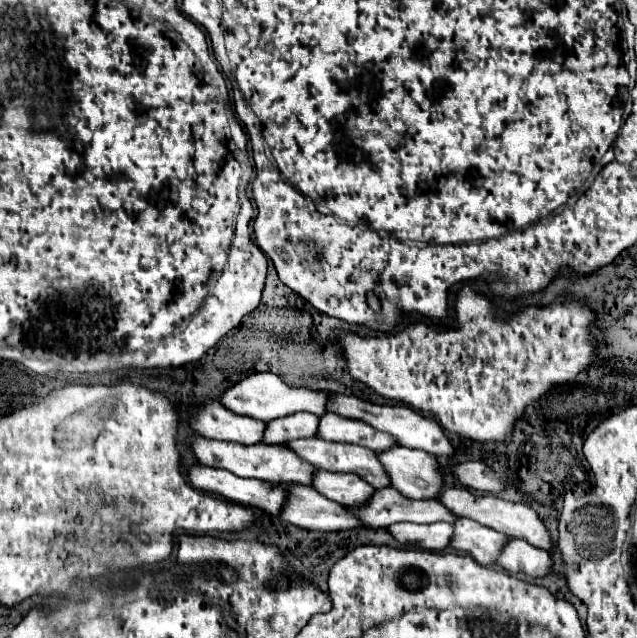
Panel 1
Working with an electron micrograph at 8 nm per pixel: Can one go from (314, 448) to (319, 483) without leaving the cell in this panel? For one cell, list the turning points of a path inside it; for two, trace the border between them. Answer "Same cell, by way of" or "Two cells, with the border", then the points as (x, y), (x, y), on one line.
Two cells, with the border (318, 470), (356, 473), (361, 479), (376, 487), (376, 490)

